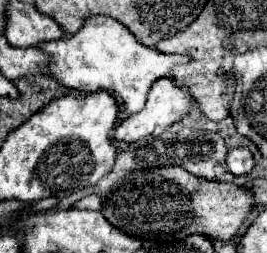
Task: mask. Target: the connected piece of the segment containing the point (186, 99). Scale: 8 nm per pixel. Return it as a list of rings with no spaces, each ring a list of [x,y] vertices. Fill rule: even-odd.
[[[157,79],[147,95],[145,107],[139,113],[123,119],[113,129],[113,139],[133,143],[141,137],[151,135],[157,127],[167,129],[175,121],[185,117],[191,101],[193,99],[189,97],[189,93],[185,89],[179,89],[171,79]]]

